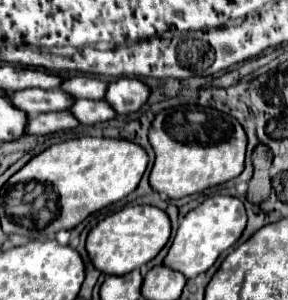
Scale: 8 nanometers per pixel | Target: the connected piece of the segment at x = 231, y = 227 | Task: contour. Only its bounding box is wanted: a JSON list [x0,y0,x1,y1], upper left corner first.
[164,195,248,279]

